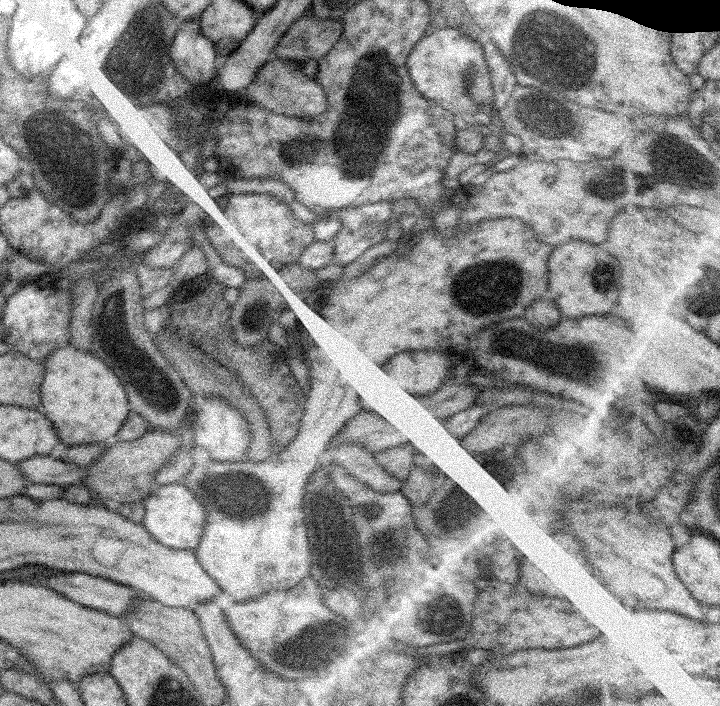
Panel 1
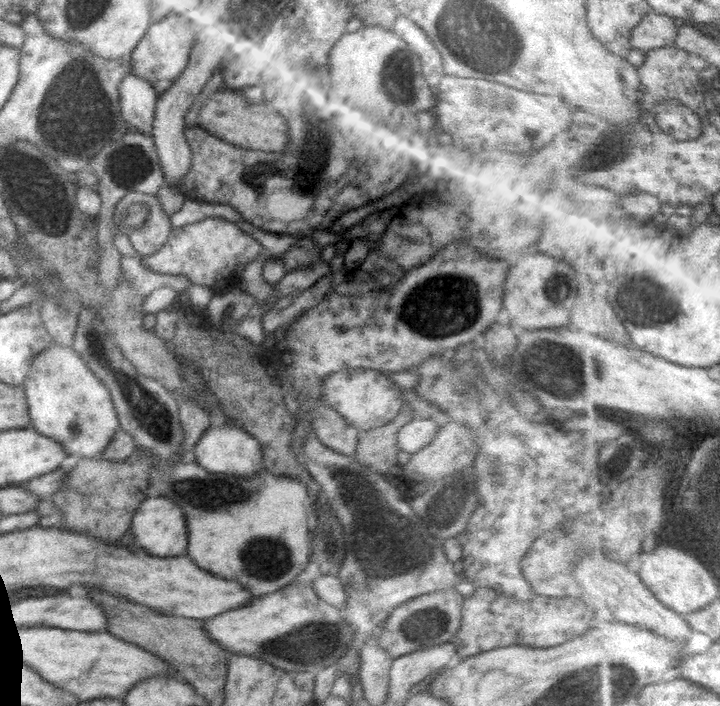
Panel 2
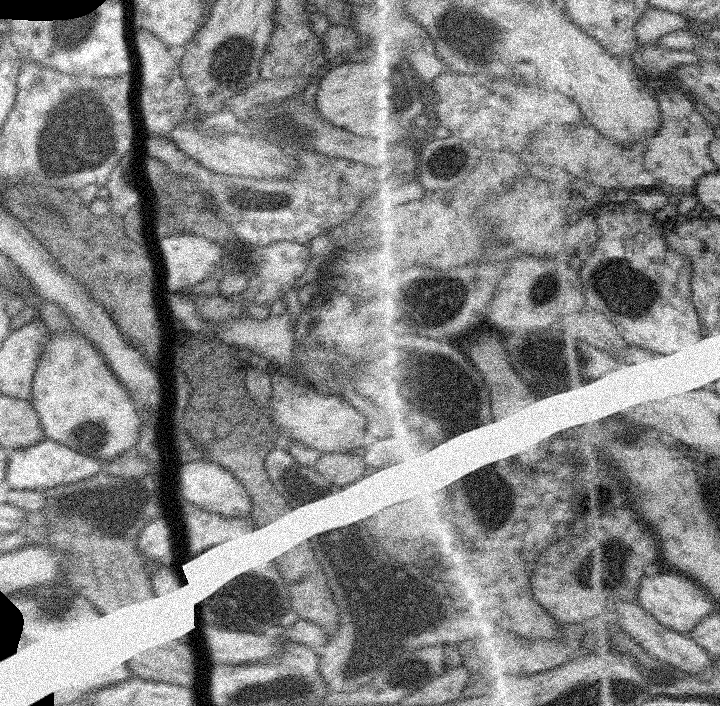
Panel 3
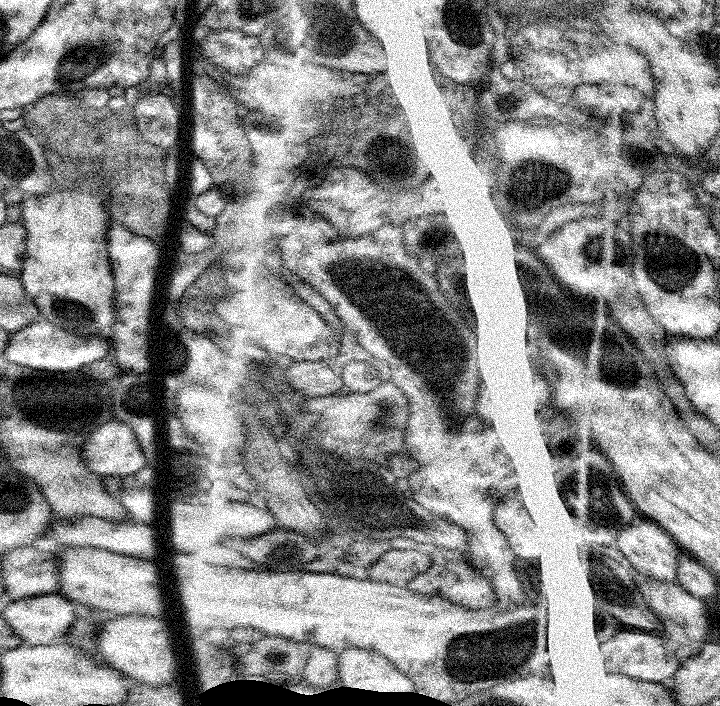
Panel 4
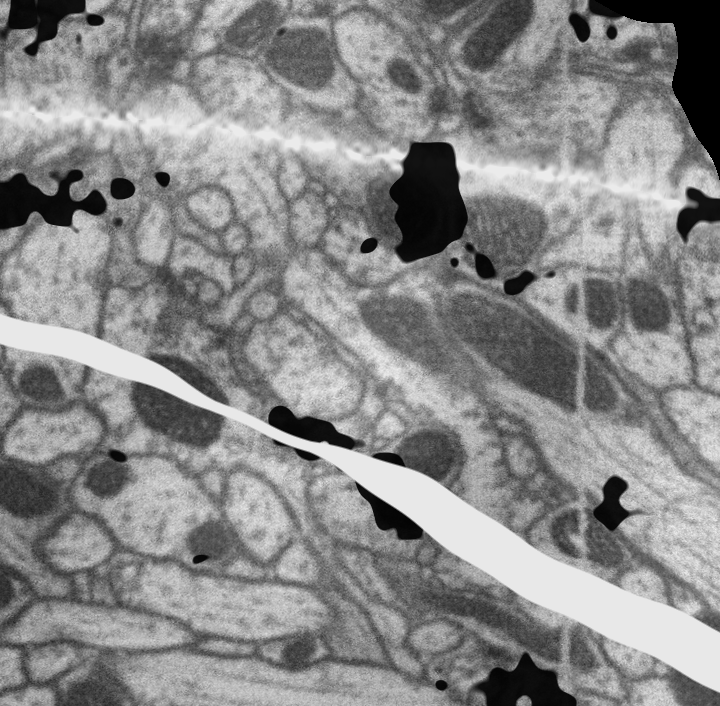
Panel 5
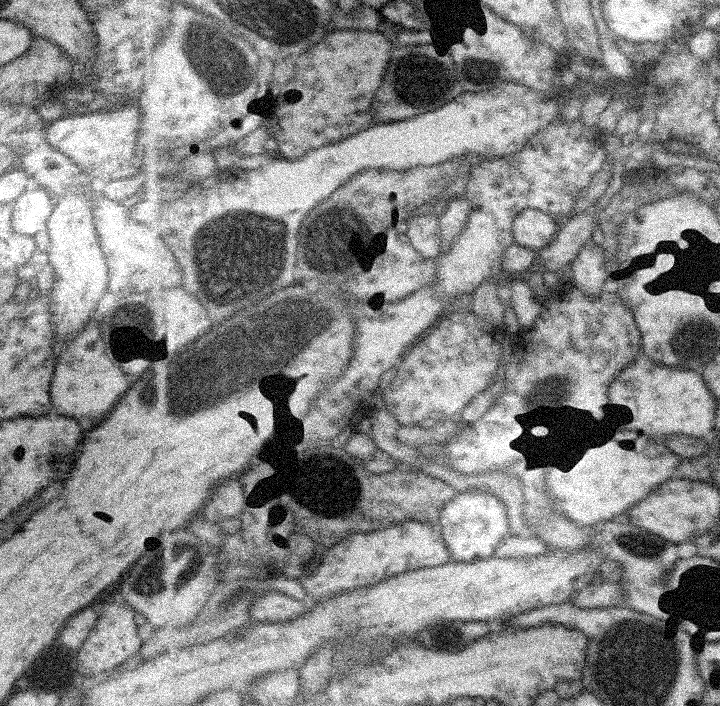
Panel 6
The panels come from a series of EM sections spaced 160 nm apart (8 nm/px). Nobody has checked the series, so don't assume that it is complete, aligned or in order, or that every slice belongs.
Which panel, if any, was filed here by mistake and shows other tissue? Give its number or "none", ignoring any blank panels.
none

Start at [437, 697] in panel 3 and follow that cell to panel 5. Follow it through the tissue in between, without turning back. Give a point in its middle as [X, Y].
[436, 637]

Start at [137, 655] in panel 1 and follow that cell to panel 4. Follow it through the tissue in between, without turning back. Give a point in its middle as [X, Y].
[145, 648]

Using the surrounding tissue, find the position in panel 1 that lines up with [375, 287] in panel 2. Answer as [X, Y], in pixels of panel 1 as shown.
[423, 270]

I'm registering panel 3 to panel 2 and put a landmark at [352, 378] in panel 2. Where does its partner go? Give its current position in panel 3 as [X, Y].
[326, 396]

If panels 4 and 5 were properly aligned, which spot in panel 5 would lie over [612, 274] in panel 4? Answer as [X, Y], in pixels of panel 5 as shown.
[588, 317]

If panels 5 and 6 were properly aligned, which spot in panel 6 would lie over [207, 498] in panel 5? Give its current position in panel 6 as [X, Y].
[530, 484]

